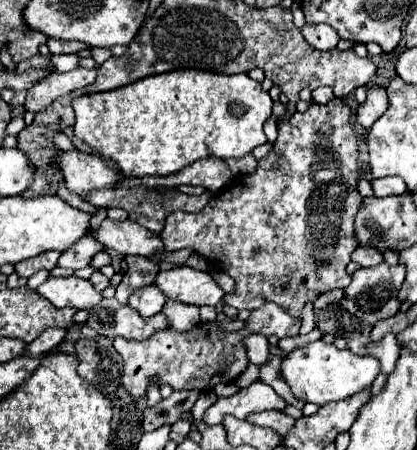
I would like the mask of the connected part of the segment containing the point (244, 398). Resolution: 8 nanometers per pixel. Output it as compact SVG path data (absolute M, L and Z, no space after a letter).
M257 381L251 387L239 389L233 397L217 399L203 415L205 425L219 425L223 415L235 415L237 419L245 419L247 413L257 413L263 409L283 409L285 401L265 383Z

